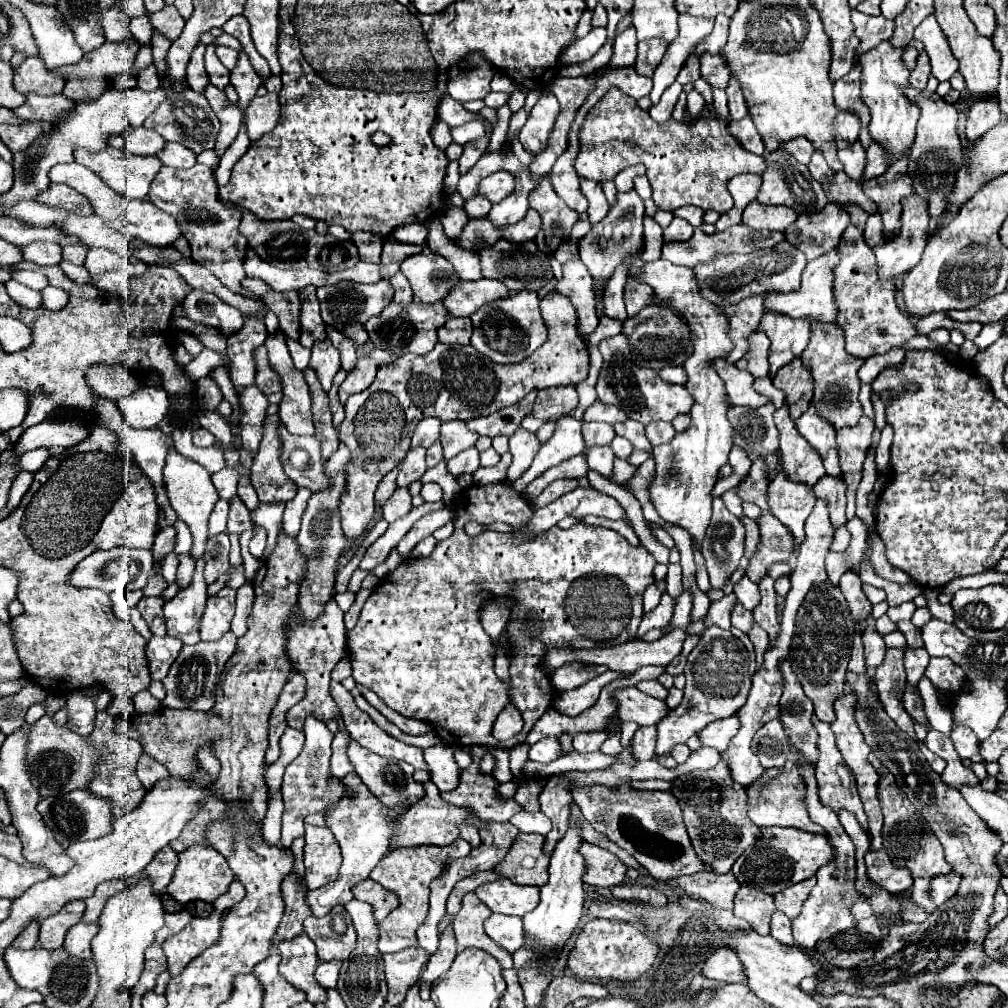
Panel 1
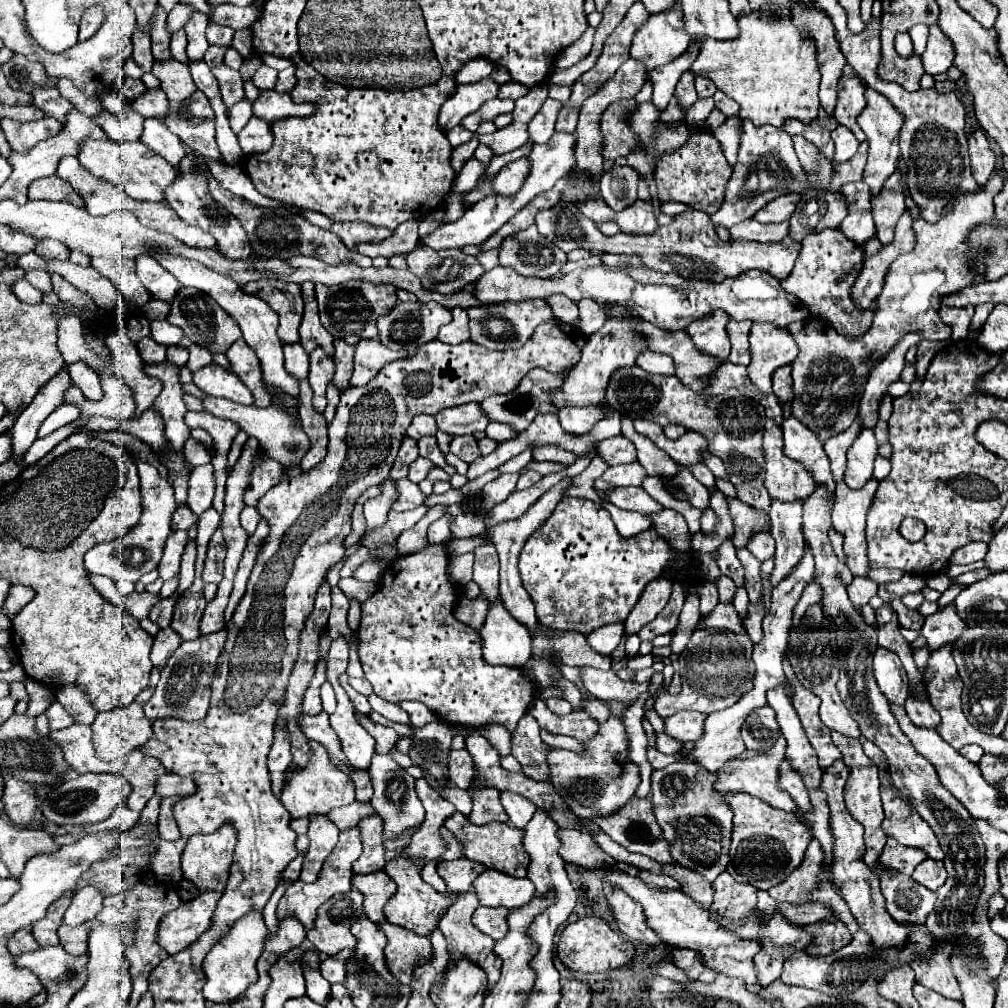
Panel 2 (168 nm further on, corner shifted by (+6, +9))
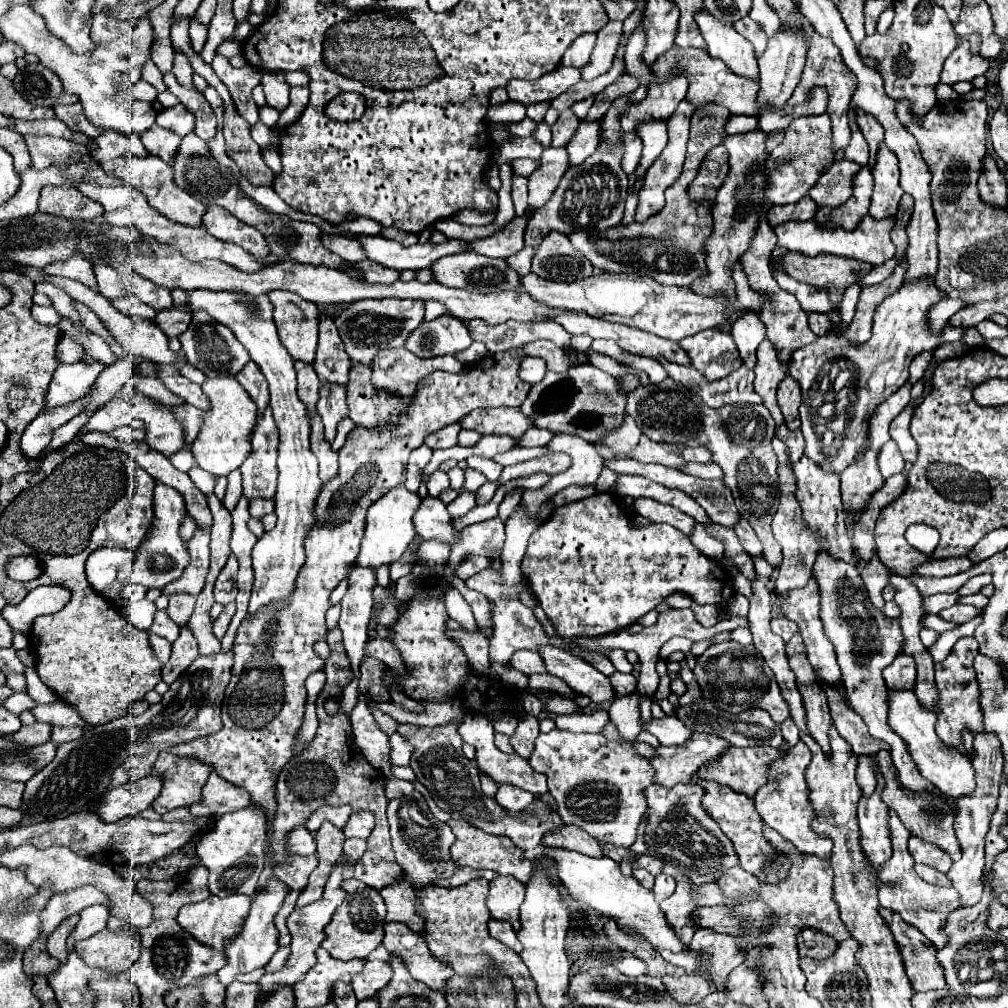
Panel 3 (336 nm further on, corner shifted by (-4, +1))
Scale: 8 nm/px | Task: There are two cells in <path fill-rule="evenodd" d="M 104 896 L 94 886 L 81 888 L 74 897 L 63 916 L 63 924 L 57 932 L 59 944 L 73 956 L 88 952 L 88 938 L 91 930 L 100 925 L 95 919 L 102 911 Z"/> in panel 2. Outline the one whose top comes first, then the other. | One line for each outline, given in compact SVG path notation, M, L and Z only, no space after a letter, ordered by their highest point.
M94 886L81 888L74 897L63 916L63 923L68 926L78 926L83 922L95 919L102 911L104 896L101 890Z
M97 919L83 922L78 926L68 926L61 924L57 932L59 936L59 944L64 947L66 952L73 956L84 955L88 952L88 938L91 930L100 925Z

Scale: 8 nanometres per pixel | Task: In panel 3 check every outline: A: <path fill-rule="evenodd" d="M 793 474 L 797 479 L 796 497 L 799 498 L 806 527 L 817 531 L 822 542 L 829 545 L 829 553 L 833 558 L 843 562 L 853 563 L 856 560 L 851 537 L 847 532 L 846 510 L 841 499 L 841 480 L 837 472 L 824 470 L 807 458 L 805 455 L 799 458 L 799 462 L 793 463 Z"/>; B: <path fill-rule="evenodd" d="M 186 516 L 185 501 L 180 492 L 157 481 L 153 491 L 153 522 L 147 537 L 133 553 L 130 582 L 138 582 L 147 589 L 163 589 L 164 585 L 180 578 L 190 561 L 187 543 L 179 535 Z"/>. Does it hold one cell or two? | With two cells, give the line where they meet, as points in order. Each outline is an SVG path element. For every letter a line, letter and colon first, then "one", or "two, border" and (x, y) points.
A: one
B: one

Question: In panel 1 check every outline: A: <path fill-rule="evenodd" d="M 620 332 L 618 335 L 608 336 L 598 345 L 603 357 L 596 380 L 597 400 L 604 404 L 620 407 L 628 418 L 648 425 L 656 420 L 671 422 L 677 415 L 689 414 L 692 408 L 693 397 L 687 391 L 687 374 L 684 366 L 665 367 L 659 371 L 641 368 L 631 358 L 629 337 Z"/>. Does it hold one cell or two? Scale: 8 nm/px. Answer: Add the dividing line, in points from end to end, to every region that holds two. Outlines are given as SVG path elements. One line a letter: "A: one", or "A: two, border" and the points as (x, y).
A: two, border (659, 372), (658, 374), (663, 380), (669, 383), (684, 385)

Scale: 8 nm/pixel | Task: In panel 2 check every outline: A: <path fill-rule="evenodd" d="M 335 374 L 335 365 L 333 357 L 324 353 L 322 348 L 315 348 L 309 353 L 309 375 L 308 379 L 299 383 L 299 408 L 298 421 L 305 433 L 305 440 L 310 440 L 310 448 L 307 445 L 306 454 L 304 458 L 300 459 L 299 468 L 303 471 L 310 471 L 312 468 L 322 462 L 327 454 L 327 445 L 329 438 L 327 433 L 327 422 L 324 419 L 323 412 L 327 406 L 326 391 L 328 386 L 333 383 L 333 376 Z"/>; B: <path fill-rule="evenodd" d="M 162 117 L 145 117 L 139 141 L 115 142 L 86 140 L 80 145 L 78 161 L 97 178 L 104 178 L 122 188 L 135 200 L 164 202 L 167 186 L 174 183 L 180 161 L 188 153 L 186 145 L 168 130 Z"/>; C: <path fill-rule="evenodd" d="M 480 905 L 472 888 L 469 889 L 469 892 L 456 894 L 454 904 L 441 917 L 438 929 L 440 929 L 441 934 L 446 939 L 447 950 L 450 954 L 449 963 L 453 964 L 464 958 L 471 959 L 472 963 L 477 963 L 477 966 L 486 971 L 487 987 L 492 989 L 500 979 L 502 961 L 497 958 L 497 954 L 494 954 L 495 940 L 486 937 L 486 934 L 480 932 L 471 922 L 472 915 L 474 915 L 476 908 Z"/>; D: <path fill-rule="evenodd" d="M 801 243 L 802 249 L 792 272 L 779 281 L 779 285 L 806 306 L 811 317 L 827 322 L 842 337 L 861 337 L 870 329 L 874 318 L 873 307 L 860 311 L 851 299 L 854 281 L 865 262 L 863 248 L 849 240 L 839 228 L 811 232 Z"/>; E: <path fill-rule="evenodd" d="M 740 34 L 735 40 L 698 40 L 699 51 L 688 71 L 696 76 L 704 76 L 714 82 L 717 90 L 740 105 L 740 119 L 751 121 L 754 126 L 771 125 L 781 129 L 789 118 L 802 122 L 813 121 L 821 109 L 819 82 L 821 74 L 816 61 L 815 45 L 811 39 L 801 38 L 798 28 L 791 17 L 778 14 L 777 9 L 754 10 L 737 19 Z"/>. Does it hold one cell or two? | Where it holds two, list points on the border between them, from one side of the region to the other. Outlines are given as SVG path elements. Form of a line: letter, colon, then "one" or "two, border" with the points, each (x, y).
A: two, border (307, 380), (312, 392), (312, 405), (322, 414)
B: two, border (139, 141), (158, 154), (177, 168)
C: one
D: one
E: one

